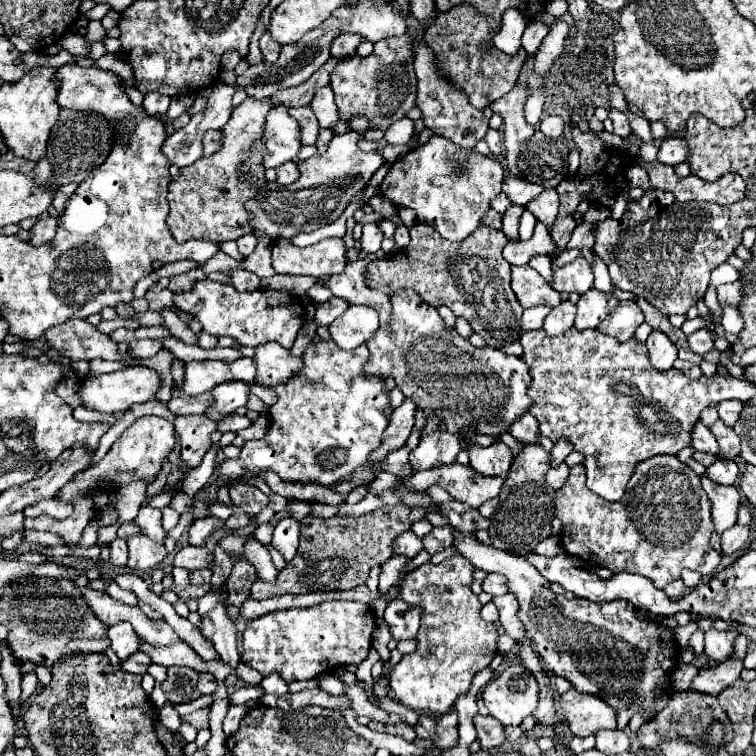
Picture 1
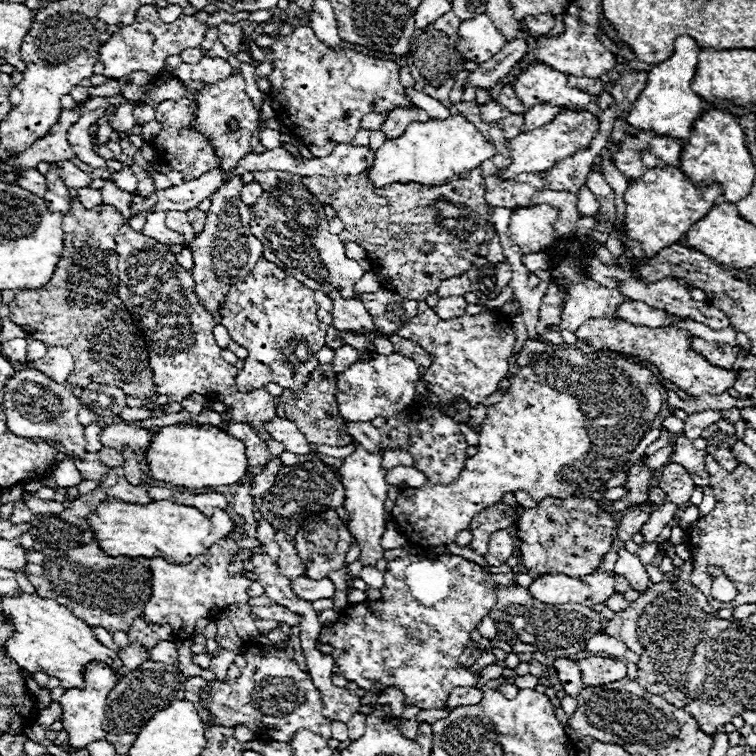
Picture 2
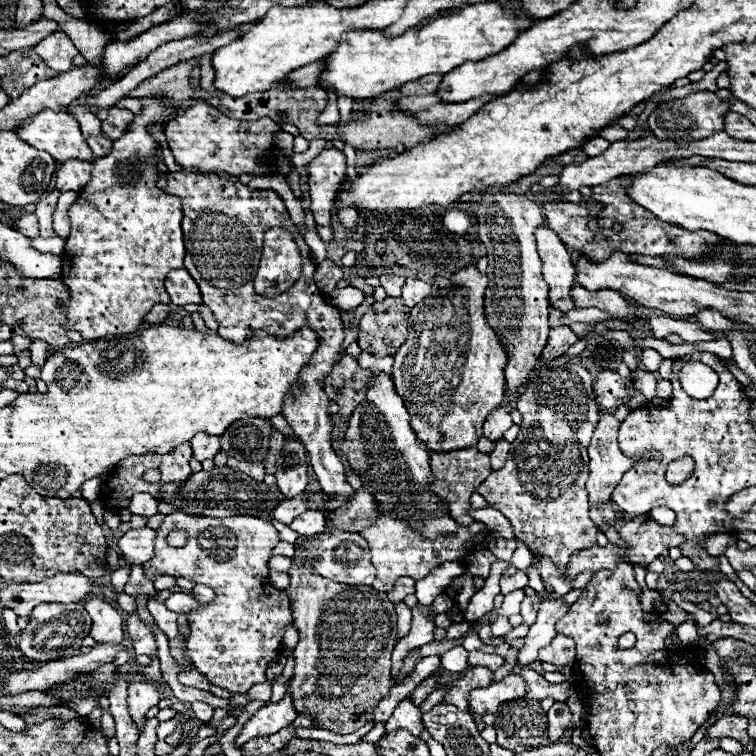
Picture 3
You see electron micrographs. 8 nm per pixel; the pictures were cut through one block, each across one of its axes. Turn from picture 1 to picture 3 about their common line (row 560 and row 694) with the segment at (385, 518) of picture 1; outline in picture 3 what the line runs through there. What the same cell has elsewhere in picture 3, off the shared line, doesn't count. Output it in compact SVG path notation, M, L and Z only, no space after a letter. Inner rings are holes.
M296 552L292 556L290 586L286 588L292 596L292 614L294 626L300 632L300 642L294 648L294 676L286 682L288 692L292 694L292 702L298 714L308 714L314 720L316 728L332 730L336 734L352 734L362 728L374 716L374 706L378 700L388 694L392 686L390 680L390 656L396 644L396 610L394 604L386 598L386 592L376 592L370 588L352 588L344 584L336 584L332 580L324 580L314 572L314 556L304 556Z

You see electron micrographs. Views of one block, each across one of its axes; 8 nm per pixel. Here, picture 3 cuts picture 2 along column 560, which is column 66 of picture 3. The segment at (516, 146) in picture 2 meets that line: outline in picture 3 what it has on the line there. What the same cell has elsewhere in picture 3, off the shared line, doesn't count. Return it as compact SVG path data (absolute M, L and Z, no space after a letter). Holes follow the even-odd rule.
M40 110L20 122L16 134L30 146L48 152L58 162L72 158L92 162L92 150L88 148L78 122L68 112Z

